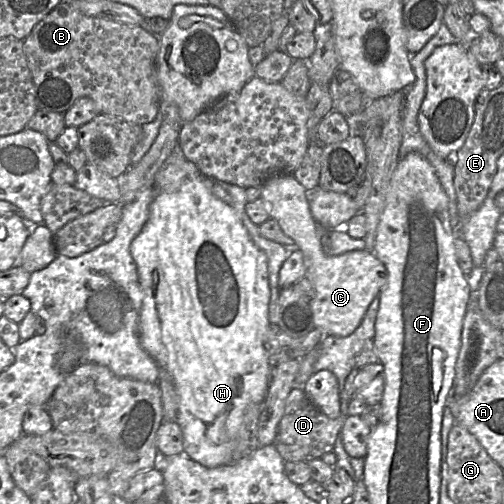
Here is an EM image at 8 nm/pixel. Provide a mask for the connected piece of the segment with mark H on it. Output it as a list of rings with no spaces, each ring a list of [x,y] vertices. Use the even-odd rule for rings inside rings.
[[[180,151],[178,156],[172,153],[155,177],[153,188],[156,194],[150,205],[149,217],[141,232],[132,241],[130,253],[137,266],[139,284],[143,291],[139,313],[140,342],[160,368],[164,368],[173,379],[179,398],[176,422],[183,432],[184,454],[207,468],[216,468],[231,463],[233,438],[238,432],[246,409],[250,405],[262,405],[268,393],[273,370],[268,359],[267,344],[270,288],[264,252],[253,243],[233,207],[213,196],[203,184],[203,178],[207,177],[204,177],[196,165],[188,161]]]

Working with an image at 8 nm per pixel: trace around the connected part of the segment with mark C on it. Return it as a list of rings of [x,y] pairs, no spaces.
[[[277,174],[268,178],[261,186],[260,199],[265,203],[270,219],[278,223],[303,254],[306,277],[314,289],[310,307],[315,328],[330,336],[345,337],[354,332],[386,283],[385,266],[367,250],[328,256],[322,249],[320,226],[311,215],[306,190],[293,174]]]

